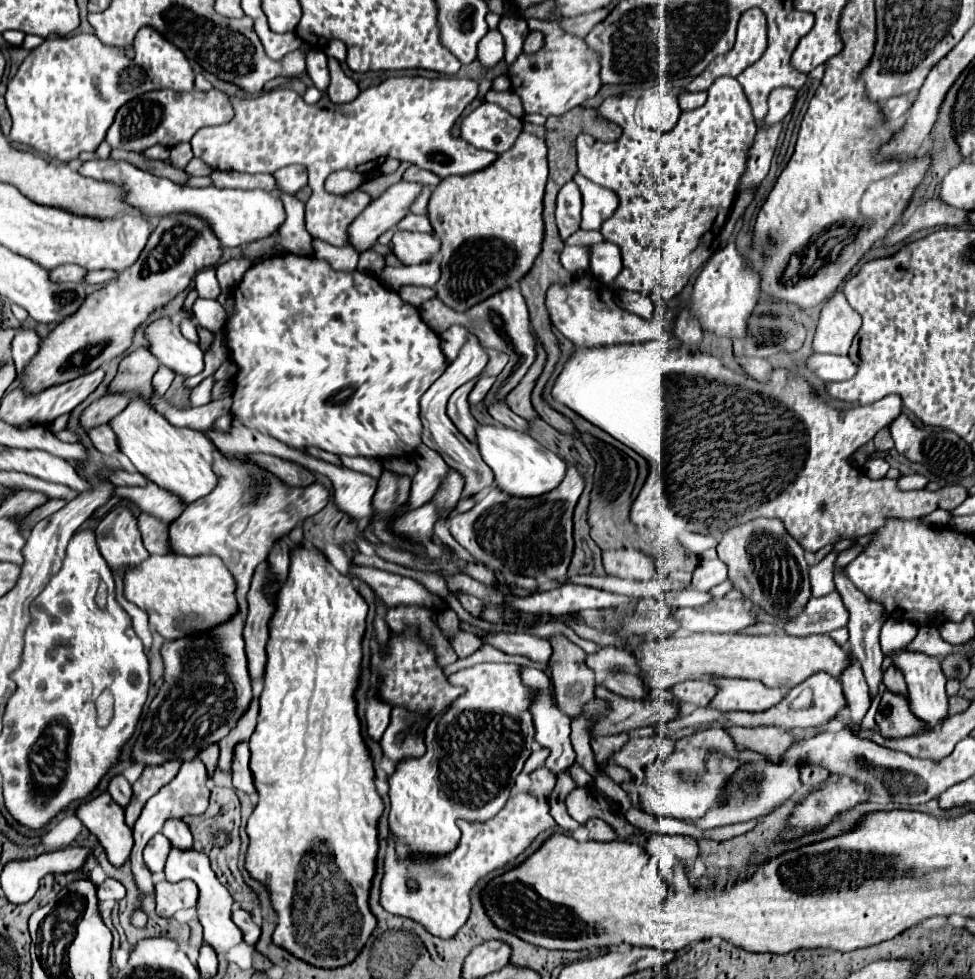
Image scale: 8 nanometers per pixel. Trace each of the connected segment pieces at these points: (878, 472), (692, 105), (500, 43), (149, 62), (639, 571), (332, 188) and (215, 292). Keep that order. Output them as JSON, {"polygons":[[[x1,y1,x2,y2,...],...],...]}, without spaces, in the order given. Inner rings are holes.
{"polygons":[[[874,456,868,464,866,464,866,468,864,468,864,472,866,472,866,476,868,478,884,478,886,476,886,472,888,472,888,462,884,460,884,458,878,458,878,456]],[[682,92,680,94,680,106,684,112,696,110,706,102,706,92]],[[488,32,478,44,478,60,482,70,494,68,504,58,504,38,500,32]],[[140,28,134,48,136,56,128,60,122,52,102,46,94,34,44,40,8,82,6,104,14,122,10,140,32,146,56,162,70,162,84,150,96,150,114,114,128,100,158,88,194,90,194,72,186,56,154,28]],[[634,548,606,550,602,552,602,562,604,562,606,574,612,574,618,578,648,580,654,576,654,560]],[[340,170,330,174,325,183,325,190,336,195,345,194,358,188,364,182,364,177,358,172]],[[208,268,196,274,196,290,200,298,218,298,220,296,220,286,218,286,214,268]]]}

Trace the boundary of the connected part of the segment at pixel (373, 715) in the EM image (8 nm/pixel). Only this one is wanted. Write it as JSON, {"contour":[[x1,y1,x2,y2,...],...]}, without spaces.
{"contour":[[370,696,368,706,366,706,366,734,374,742,380,742,388,724,390,724,390,706,378,700,376,696]]}

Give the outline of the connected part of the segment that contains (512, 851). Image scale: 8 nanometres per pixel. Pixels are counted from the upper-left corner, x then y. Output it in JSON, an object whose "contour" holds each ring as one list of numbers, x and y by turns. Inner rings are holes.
{"contour":[[514,794,504,810,500,810,490,822,472,824,460,822,462,826,462,840,454,854,446,858,438,858,438,862,430,862,430,858,410,858,410,862,398,862,394,854,394,842,390,838,388,852,386,852,386,870,382,880,380,902,382,906,396,914,410,918,422,924,432,936,438,938,454,938,456,932,466,924,470,914,470,890,472,886,492,872,494,868,502,868,510,860,514,860,520,852,524,852,530,842,550,826,556,826,554,818,550,816,548,802,542,798,534,798,530,794],[406,878,414,878,418,882,418,890,410,894,406,890]]}

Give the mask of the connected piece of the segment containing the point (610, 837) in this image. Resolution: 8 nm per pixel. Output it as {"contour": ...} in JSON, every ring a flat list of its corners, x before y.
{"contour":[[590,818,586,822,589,838,597,841,613,841,617,839,616,833,610,825,600,818]]}

